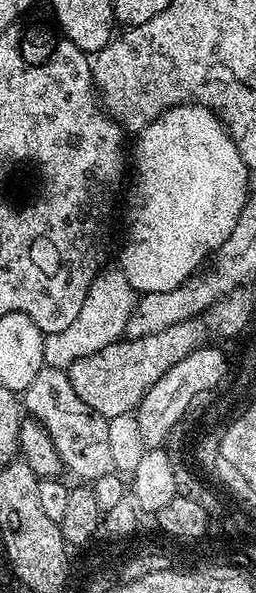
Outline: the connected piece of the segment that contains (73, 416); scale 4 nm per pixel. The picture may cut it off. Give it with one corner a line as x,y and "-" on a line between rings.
47,367
39,370
31,386
27,386
23,393
23,408
45,427
64,467
81,479
78,481
92,482
95,478
103,478
103,474
115,471
107,434
109,422
105,417
95,414
95,410
91,410
91,406
87,406
87,402
75,394
68,371

